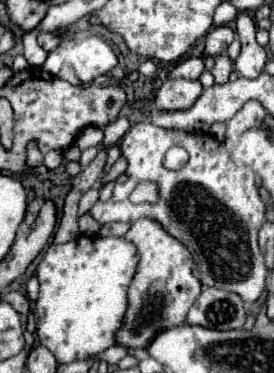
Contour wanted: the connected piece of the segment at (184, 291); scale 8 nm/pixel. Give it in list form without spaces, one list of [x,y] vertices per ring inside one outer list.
[[[135,221],[131,229],[123,235],[123,239],[137,247],[139,263],[127,291],[129,307],[125,311],[121,329],[117,329],[115,333],[115,343],[129,349],[129,353],[137,355],[139,351],[145,351],[151,345],[157,333],[185,323],[189,307],[201,293],[201,283],[191,271],[193,257],[187,251],[187,247],[169,233],[165,233],[157,221]]]

